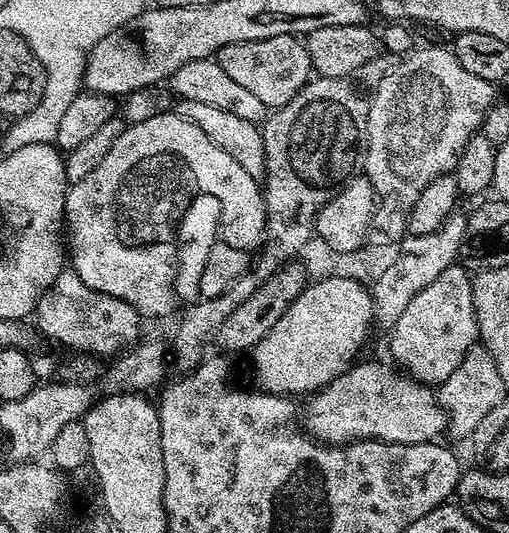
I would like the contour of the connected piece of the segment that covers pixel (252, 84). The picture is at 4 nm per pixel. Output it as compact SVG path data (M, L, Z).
M292 34L227 44L217 50L215 60L232 80L261 100L266 108L286 106L310 81L313 70L308 45Z

